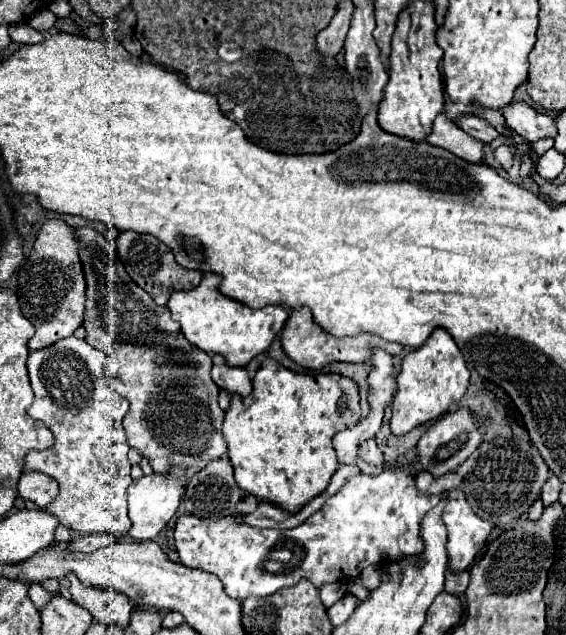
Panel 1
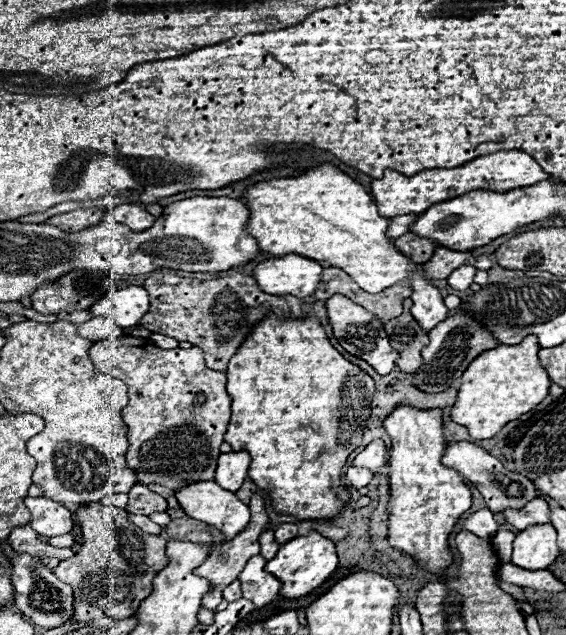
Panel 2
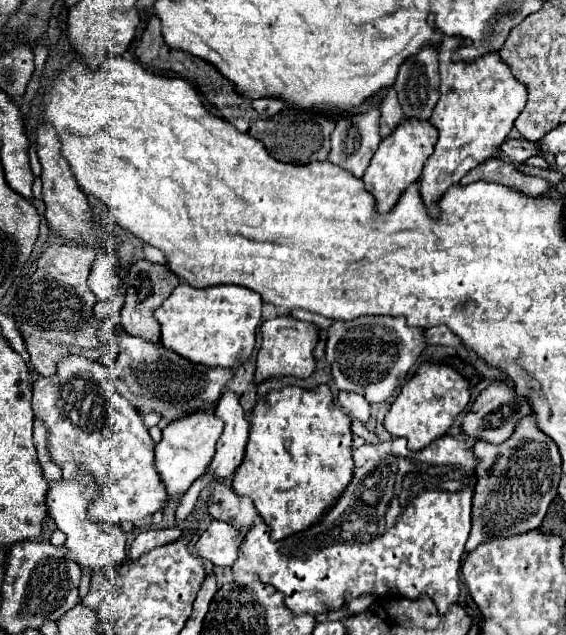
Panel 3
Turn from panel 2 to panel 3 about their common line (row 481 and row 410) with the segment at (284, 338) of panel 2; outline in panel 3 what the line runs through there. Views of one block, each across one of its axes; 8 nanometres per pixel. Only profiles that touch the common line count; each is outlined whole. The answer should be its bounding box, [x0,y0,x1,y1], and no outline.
[232,384,352,540]

